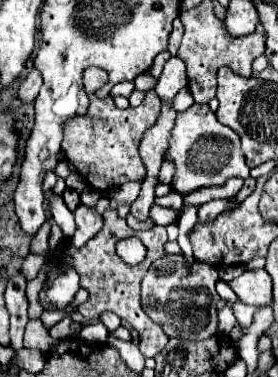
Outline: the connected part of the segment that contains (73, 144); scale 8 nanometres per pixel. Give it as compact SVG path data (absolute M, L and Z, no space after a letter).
M87 67L83 77L89 77L91 105L83 117L73 117L69 123L65 123L61 149L87 185L107 193L127 181L139 181L145 177L147 171L139 157L139 143L143 139L143 133L155 125L161 111L161 99L155 91L149 91L139 107L117 109L111 97L97 99L93 95L93 67Z

